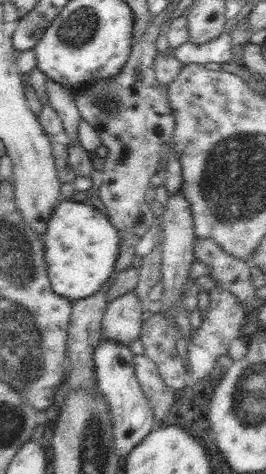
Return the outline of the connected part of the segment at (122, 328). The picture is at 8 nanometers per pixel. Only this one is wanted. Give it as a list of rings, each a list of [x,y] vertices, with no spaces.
[[[134,291],[108,302],[102,319],[102,339],[131,347],[141,337],[144,323],[141,316],[146,304]]]

